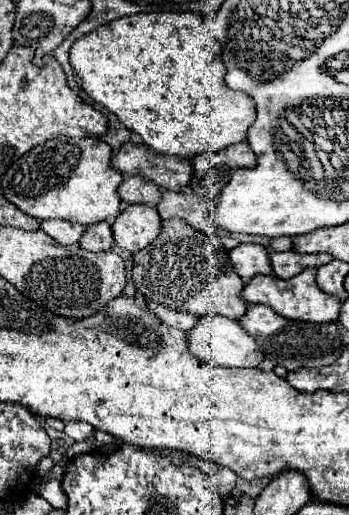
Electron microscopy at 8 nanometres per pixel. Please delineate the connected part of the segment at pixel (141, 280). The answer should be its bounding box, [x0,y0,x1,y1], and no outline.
[132,217,248,319]

